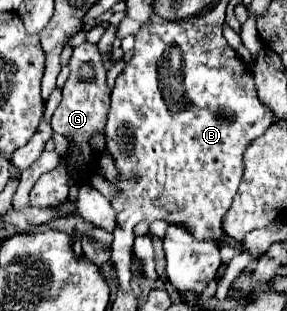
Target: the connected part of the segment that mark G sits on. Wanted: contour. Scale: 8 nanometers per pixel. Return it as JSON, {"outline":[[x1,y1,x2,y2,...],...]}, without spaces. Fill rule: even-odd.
{"outline":[[89,41,73,47,69,67,71,67,71,75,63,87,63,99,61,99,61,103,55,109,53,119,51,119,53,131,61,133,69,141,69,149,65,151,65,155,61,155,59,165,53,171,41,175,39,181,33,185,33,189,29,193,31,207,51,207,51,205,63,203,69,197,69,187,73,181,81,185,99,173,95,149,89,141,95,133,105,135,105,123,107,123,107,113,109,113,109,95,111,95,111,89,107,87,107,69,103,65,103,59,101,59,97,45,89,43],[87,61,93,63,93,67,97,71,97,79,93,83,79,79,79,67,81,67,81,63,87,63]]}

